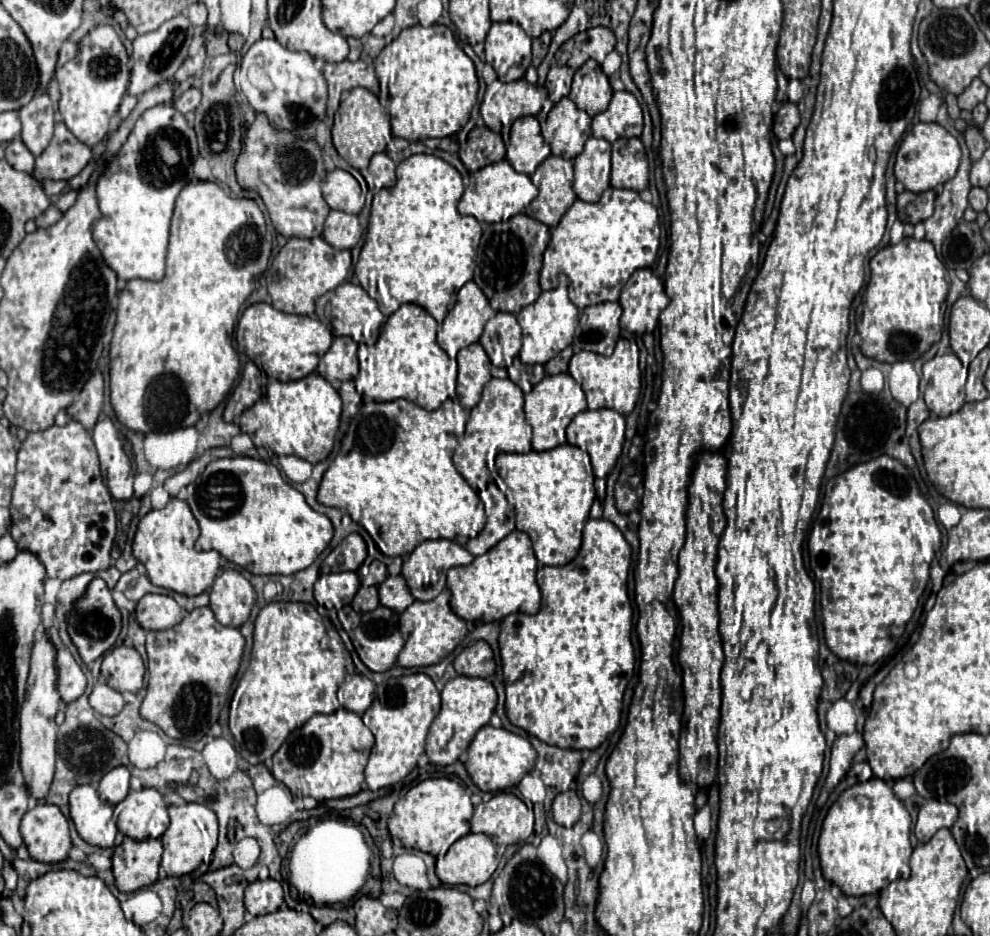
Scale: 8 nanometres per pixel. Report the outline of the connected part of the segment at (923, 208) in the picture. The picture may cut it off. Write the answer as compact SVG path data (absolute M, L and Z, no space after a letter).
M902 192L898 196L898 218L904 222L904 224L918 224L918 222L924 222L928 216L932 216L934 212L934 192L922 192L922 194L916 194L916 192Z

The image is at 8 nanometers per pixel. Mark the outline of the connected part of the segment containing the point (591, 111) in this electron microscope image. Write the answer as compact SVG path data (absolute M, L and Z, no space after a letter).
M588 60L576 70L568 98L588 116L596 116L608 108L612 86L596 60Z

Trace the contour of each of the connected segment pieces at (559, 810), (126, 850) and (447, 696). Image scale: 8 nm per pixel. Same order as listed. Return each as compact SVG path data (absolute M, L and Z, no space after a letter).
M574 790L568 792L560 792L554 798L554 806L552 806L552 814L554 814L554 822L566 828L572 828L578 818L580 818L580 798Z
M124 838L112 854L112 872L120 892L134 892L152 886L158 880L162 842L158 838L132 840Z
M458 676L446 682L442 690L442 710L434 718L428 738L426 738L426 756L432 764L448 766L454 764L462 752L466 752L468 744L476 736L476 732L490 722L490 716L496 708L496 690L490 680L484 678L468 678Z

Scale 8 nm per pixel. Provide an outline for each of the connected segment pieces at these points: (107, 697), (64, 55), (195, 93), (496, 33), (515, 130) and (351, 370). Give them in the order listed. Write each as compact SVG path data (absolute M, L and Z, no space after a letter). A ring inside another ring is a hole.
M98 680L92 694L90 694L90 706L100 712L102 716L116 716L124 708L124 698L120 692L112 690L106 682Z
M66 40L66 42L62 44L62 48L60 48L60 58L58 58L58 66L66 64L68 60L72 60L72 58L76 56L76 52L78 52L78 42Z
M190 86L190 88L186 88L186 90L180 94L180 98L176 100L176 108L178 108L182 114L192 112L192 110L200 104L200 98L202 98L200 90L194 88L194 86Z
M494 22L488 36L486 36L486 62L494 66L498 80L500 82L512 82L518 78L524 78L524 72L532 64L532 54L530 54L532 40L526 36L526 32L514 24L514 22Z
M522 116L512 124L510 141L506 148L505 159L516 172L532 174L536 166L550 156L550 146L540 134L540 124L536 116Z
M348 336L334 338L330 350L320 360L316 372L320 376L324 376L328 382L352 380L356 376L356 372L358 372L356 348L358 348L358 344Z

